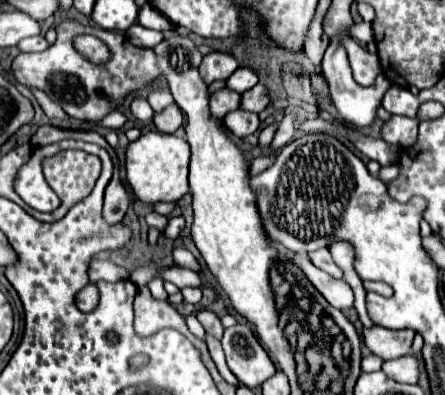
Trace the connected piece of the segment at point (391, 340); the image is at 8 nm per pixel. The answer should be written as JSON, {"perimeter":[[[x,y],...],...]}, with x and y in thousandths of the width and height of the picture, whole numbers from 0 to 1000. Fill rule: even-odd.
{"perimeter":[[[856,825],[816,835],[820,876],[865,914],[921,896],[928,851],[928,835],[874,835]]]}

